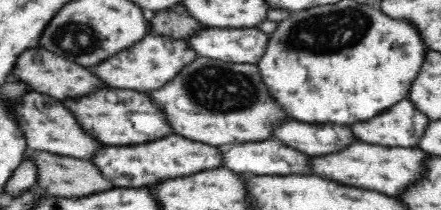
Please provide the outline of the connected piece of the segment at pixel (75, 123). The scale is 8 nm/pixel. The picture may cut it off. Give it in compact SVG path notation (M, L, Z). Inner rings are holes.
M31 92L19 102L17 116L23 124L23 134L27 138L27 146L33 152L49 152L55 156L73 156L81 160L93 160L99 150L103 150L101 140L87 134L85 128L79 124L79 118L67 108L65 102L57 102L51 96Z

